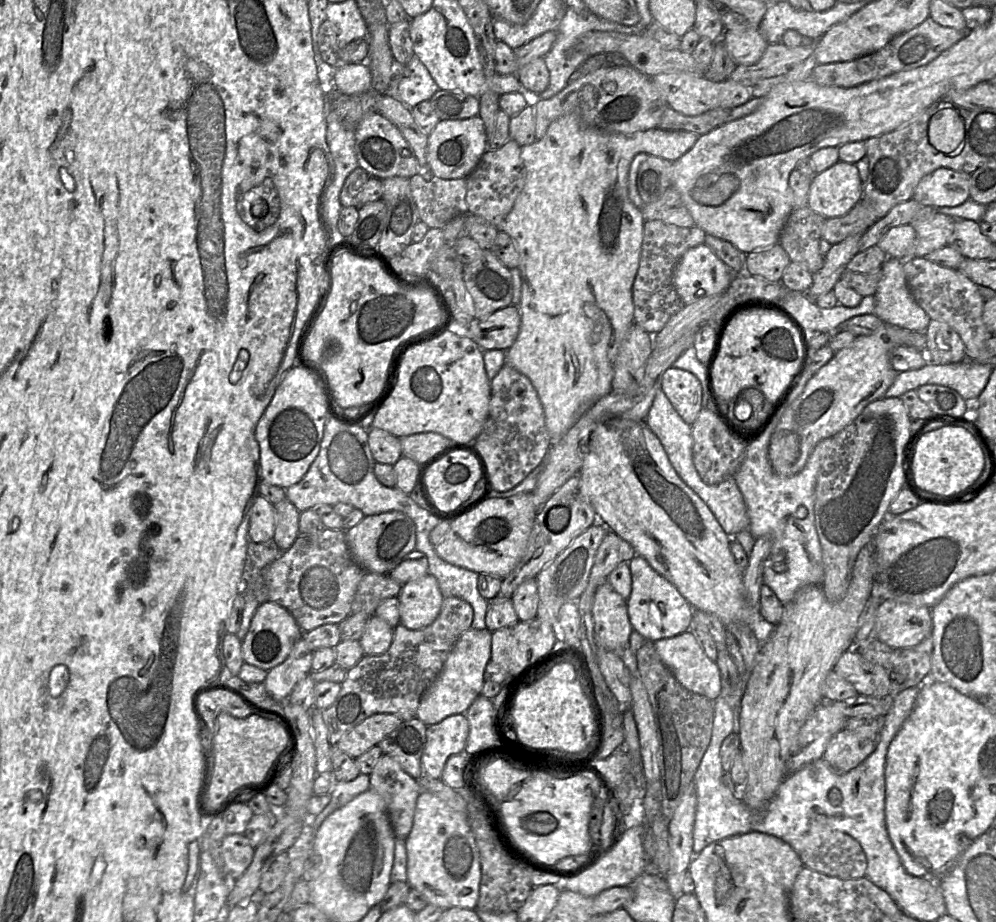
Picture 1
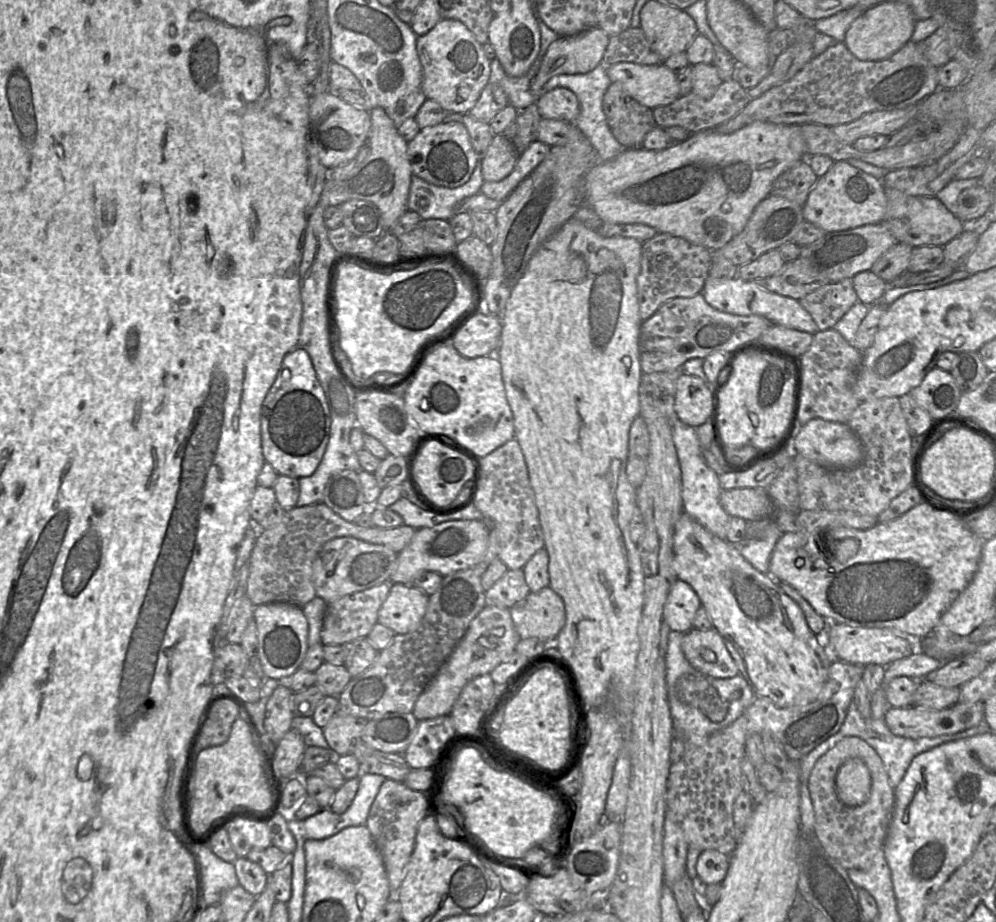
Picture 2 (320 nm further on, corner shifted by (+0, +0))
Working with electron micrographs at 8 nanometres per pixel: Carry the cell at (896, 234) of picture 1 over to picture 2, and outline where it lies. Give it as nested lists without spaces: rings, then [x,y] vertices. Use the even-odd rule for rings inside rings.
[[[834,161],[809,192],[802,214],[805,221],[830,233],[881,223],[886,208],[887,201],[881,180],[853,167],[847,161]]]

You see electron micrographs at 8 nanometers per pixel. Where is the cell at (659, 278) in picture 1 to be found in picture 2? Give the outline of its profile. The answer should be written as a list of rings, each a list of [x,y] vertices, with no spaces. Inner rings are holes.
[[[657,233],[643,242],[641,253],[641,271],[637,278],[637,295],[640,316],[643,321],[649,319],[666,301],[678,297],[693,297],[702,292],[711,266],[711,251],[688,242],[687,240],[666,233]]]

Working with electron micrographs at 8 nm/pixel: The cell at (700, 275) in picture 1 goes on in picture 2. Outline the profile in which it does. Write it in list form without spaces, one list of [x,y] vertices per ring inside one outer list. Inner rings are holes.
[[[707,277],[702,295],[706,302],[715,309],[736,315],[761,315],[773,324],[815,334],[818,330],[811,315],[802,307],[799,300],[770,292],[753,281],[746,281],[739,277],[721,280]]]

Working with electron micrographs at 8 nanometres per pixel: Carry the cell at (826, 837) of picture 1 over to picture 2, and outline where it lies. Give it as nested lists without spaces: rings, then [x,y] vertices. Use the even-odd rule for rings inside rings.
[[[845,737],[815,763],[808,781],[814,809],[815,831],[826,852],[845,869],[867,871],[876,853],[883,848],[894,808],[894,788],[890,785],[881,758],[866,742],[857,737]],[[849,759],[861,759],[871,775],[871,791],[867,801],[855,807],[843,804],[836,791],[836,775]]]

